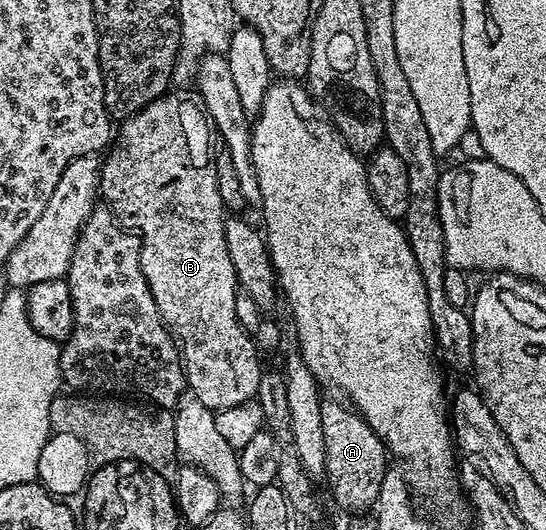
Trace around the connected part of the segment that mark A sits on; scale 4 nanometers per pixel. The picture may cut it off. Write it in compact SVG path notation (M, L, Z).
M321 399L322 436L326 438L326 462L324 471L332 496L340 508L352 514L364 514L368 507L379 501L382 478L389 471L389 453L380 435L364 421L364 417L351 403L340 400Z

